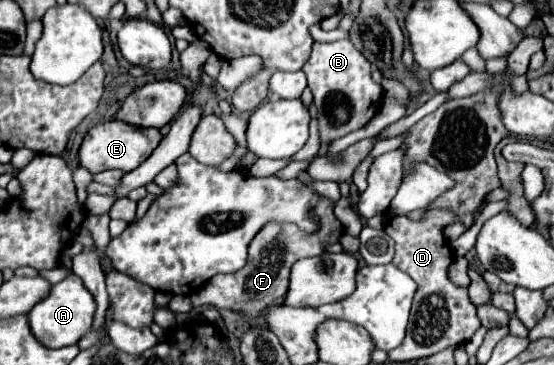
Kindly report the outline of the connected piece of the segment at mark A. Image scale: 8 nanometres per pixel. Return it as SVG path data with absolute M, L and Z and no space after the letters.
M69 274L63 282L55 284L45 300L41 300L31 312L29 312L29 324L35 334L35 338L47 346L47 348L63 348L69 344L77 344L93 324L97 304L93 294L83 286L83 280L75 274Z

